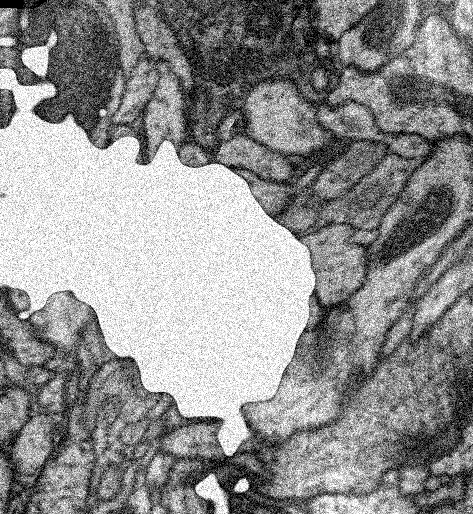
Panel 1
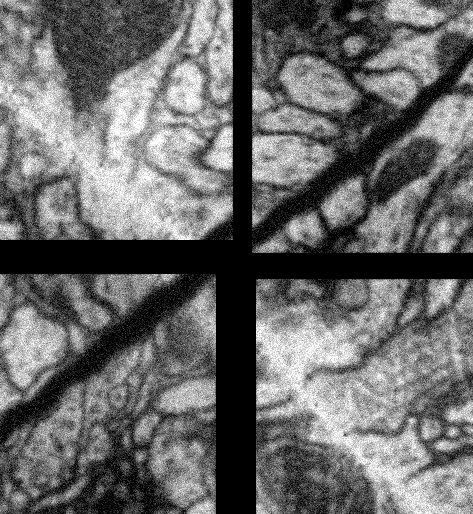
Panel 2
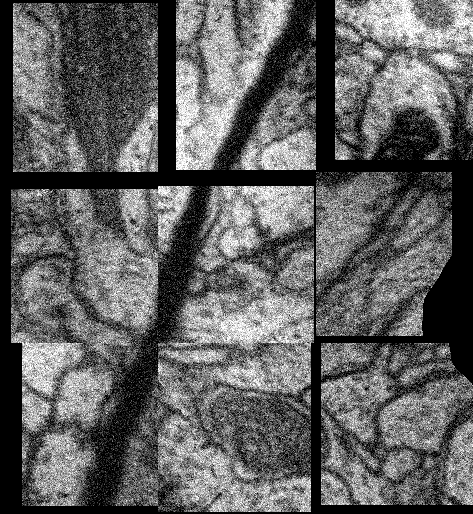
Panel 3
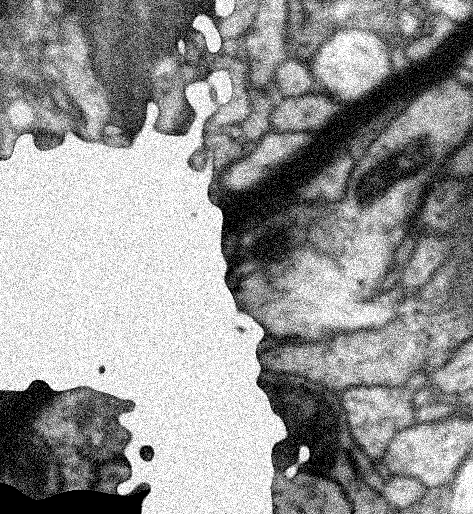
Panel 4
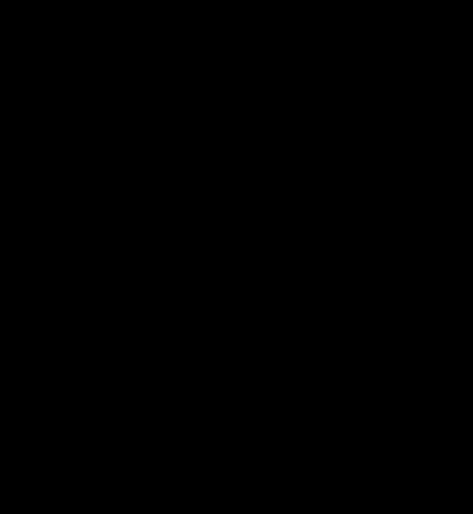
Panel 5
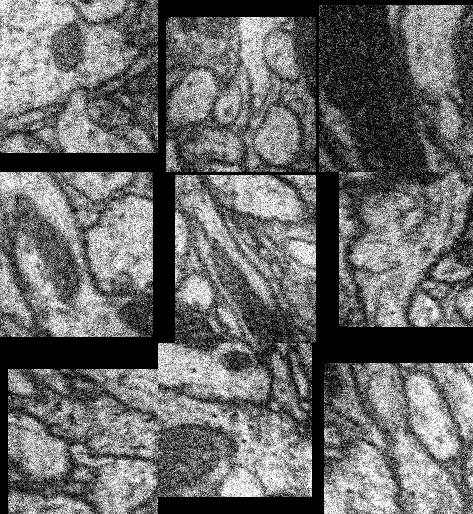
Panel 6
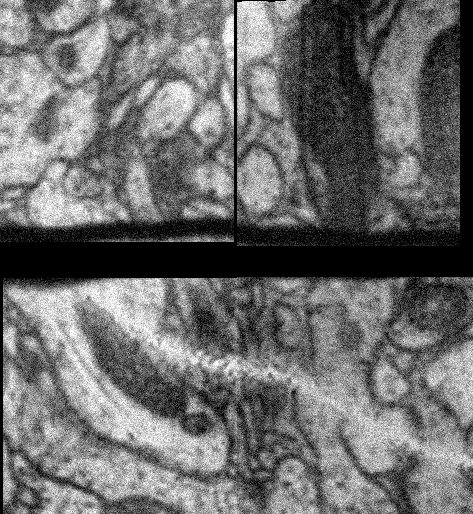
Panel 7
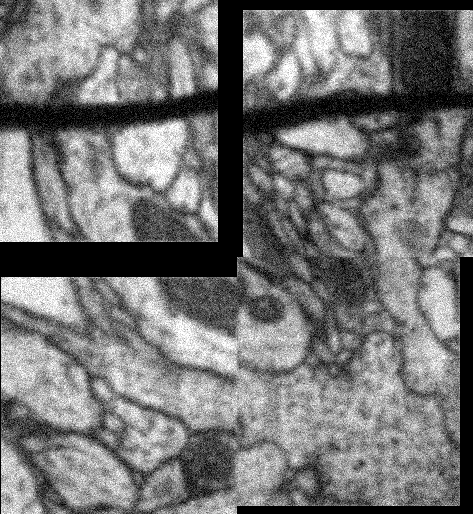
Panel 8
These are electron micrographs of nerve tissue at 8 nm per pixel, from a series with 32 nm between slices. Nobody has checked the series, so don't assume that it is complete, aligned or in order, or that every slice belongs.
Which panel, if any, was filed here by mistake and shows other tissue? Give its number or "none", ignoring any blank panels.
none

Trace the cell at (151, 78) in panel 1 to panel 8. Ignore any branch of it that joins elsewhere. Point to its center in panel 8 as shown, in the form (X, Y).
(351, 28)

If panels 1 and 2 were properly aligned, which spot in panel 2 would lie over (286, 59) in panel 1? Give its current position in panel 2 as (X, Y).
(310, 35)

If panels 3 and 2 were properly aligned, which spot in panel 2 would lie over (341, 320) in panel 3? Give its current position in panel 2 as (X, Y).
(397, 380)

